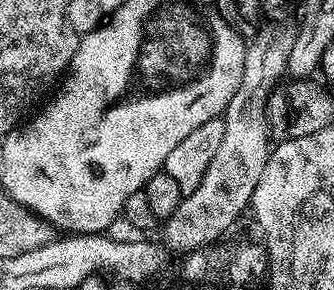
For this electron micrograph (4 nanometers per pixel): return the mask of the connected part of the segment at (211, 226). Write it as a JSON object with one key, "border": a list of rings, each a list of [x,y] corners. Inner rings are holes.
{"border":[[[266,26],[255,36],[254,43],[251,41],[247,45],[244,76],[236,96],[232,96],[226,113],[222,115],[224,137],[216,147],[216,156],[212,156],[212,164],[208,164],[208,172],[204,172],[200,188],[185,195],[176,212],[165,219],[164,245],[175,255],[183,256],[225,239],[234,221],[242,213],[247,213],[250,197],[256,192],[256,184],[260,184],[260,172],[264,172],[264,164],[272,149],[266,105],[274,87],[283,81],[286,74],[294,35],[291,27],[289,30],[286,26]]]}

